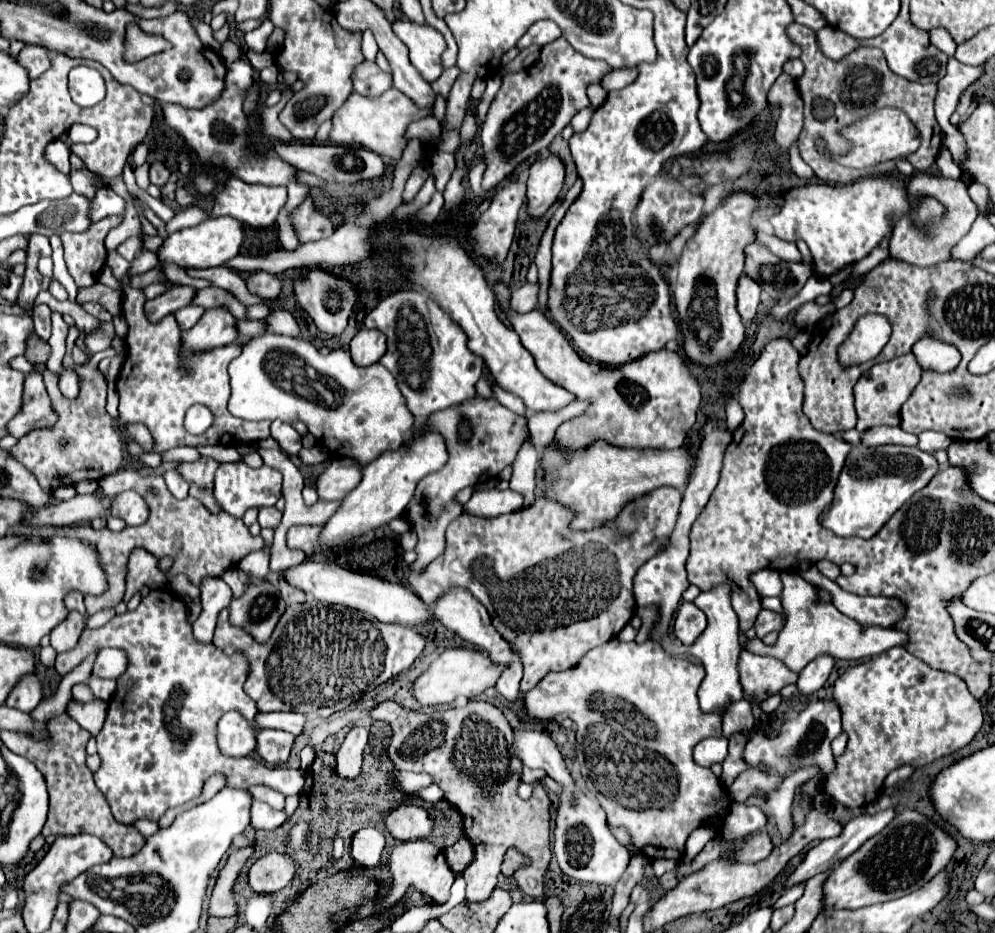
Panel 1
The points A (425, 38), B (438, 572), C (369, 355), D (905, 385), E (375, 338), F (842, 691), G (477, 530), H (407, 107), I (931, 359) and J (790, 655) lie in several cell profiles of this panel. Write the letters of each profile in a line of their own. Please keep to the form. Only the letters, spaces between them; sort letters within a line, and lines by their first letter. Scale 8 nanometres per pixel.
A
B G
C E
D
F
H
I
J

